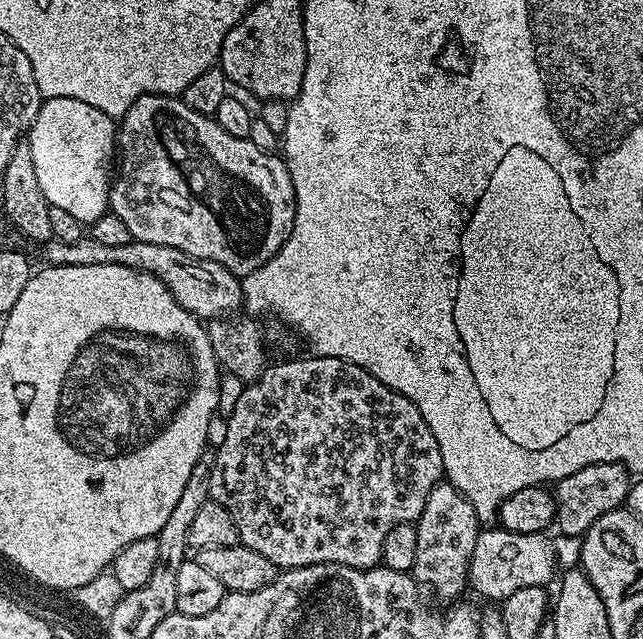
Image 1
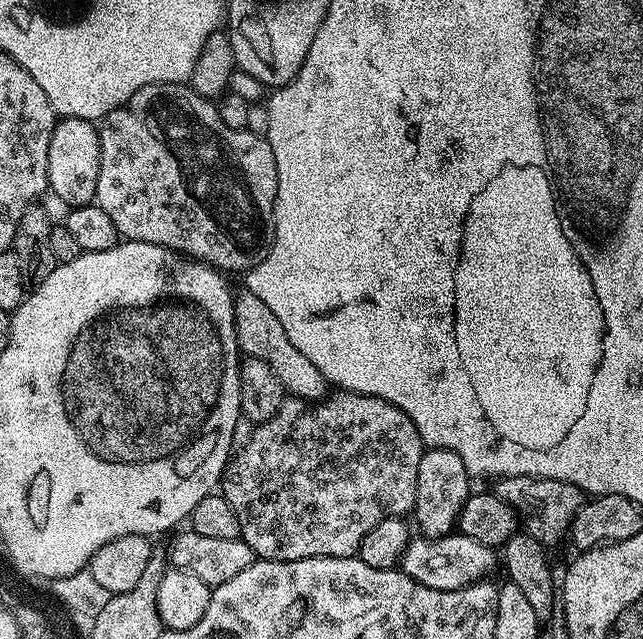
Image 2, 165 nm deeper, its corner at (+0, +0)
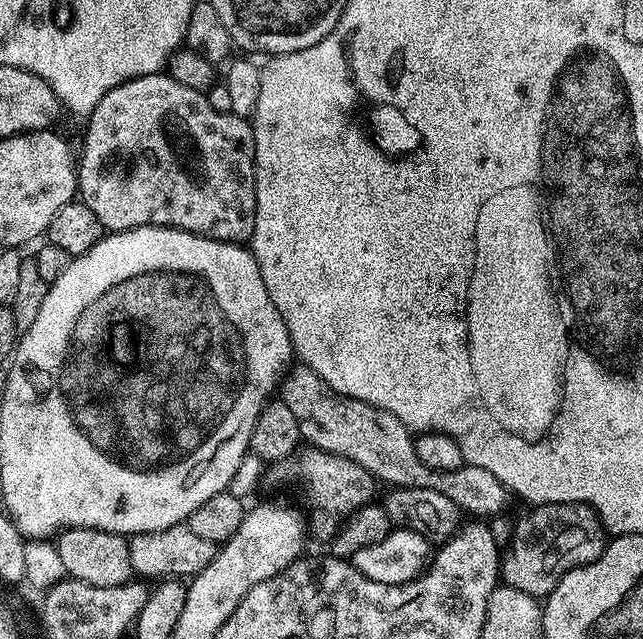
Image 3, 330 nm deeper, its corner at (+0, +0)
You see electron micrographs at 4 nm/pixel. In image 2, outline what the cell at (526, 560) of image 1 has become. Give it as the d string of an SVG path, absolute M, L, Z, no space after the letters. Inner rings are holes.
M459 534L413 538L406 546L398 568L422 586L430 586L434 590L458 590L491 577L493 575L491 572L498 568L498 556L482 542Z

